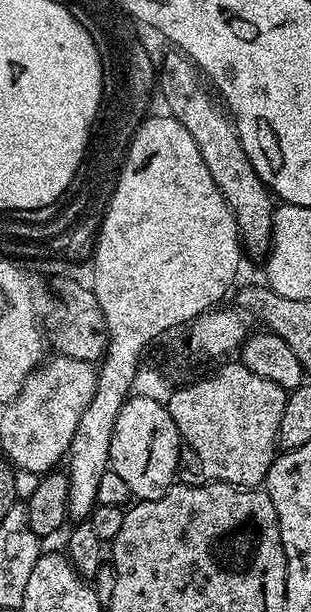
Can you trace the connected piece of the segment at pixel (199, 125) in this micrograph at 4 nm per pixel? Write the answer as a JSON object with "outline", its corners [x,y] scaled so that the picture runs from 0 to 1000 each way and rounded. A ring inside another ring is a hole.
{"outline":[[[572,82],[524,98],[505,111],[505,150],[524,155],[537,168],[534,181],[563,191],[595,212],[633,232],[633,245],[646,245],[646,258],[685,284],[685,297],[698,310],[723,324],[723,330],[749,343],[749,356],[768,371],[768,389],[785,413],[807,418],[855,420],[871,408],[871,371],[884,361],[884,340],[875,315],[839,297],[839,291],[814,278],[801,258],[768,230],[746,191],[711,175],[707,165],[672,149],[656,126],[637,111]]]}

